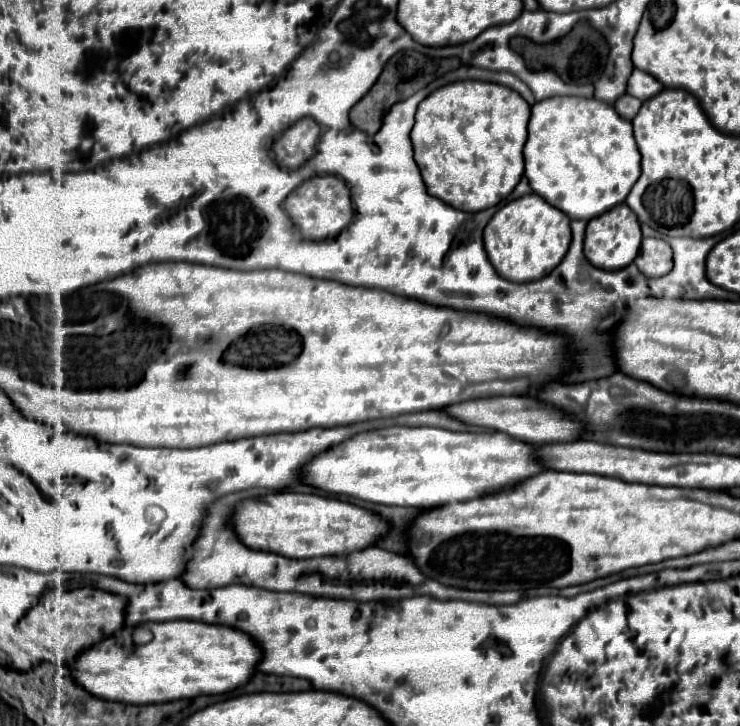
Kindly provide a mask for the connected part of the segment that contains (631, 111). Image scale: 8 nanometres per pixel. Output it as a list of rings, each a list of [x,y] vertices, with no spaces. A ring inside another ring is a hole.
[[[622,95],[616,103],[614,103],[614,109],[618,111],[618,115],[620,117],[624,117],[624,119],[634,119],[636,117],[636,113],[638,113],[638,109],[640,109],[640,105],[642,105],[642,101],[640,99],[636,99],[636,97],[632,97],[632,95]]]

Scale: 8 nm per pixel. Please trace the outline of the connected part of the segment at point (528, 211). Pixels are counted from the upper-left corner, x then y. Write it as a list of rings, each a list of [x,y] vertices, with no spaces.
[[[524,195],[508,203],[490,219],[490,223],[484,229],[484,249],[492,267],[496,269],[500,277],[514,283],[526,283],[526,281],[536,281],[536,279],[546,277],[564,259],[570,247],[570,241],[572,241],[570,217],[564,215],[562,211],[556,211],[556,207],[548,205],[540,195]]]

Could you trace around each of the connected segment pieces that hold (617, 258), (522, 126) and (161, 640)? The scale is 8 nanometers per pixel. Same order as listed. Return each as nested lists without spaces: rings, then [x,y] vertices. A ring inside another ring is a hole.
[[[620,203],[606,211],[604,215],[594,217],[586,225],[586,241],[584,241],[584,255],[590,259],[592,265],[600,269],[622,269],[634,261],[634,257],[640,251],[640,223],[636,219],[636,213],[626,205]]]
[[[466,79],[466,81],[456,81],[456,83],[448,83],[436,91],[432,91],[420,105],[418,105],[418,113],[416,113],[416,125],[410,133],[412,145],[414,145],[414,159],[420,167],[422,179],[428,187],[428,193],[442,199],[444,203],[448,203],[454,209],[462,209],[466,213],[476,213],[488,207],[498,205],[520,181],[522,173],[524,173],[524,159],[522,159],[522,149],[526,143],[526,125],[530,119],[530,105],[524,103],[524,99],[520,99],[520,95],[516,95],[516,91],[508,89],[508,87],[500,87],[498,83],[482,83],[482,81],[474,81],[474,79]]]
[[[164,621],[150,623],[150,631],[154,633],[154,639],[146,645],[130,643],[132,635],[128,633],[128,627],[104,639],[104,643],[96,643],[96,647],[90,647],[74,661],[72,677],[86,691],[100,699],[144,705],[234,691],[252,679],[252,675],[256,673],[256,663],[260,663],[260,647],[256,647],[256,641],[250,635],[244,635],[244,631],[236,631],[232,627],[208,625],[202,621]]]

